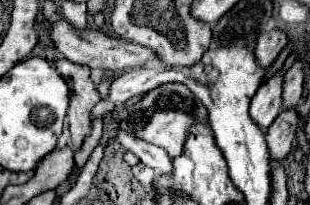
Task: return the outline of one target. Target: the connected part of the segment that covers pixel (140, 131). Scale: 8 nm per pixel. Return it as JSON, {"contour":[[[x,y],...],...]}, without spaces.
{"contour":[[[164,83],[164,85],[148,91],[132,107],[122,105],[122,107],[114,109],[114,113],[120,117],[120,127],[126,133],[132,133],[138,139],[144,139],[152,145],[164,147],[164,151],[168,151],[170,157],[178,157],[182,153],[182,145],[188,135],[188,127],[194,121],[208,121],[208,111],[202,105],[202,101],[196,95],[192,95],[192,91],[188,91],[188,87],[184,87],[180,83]]]}

